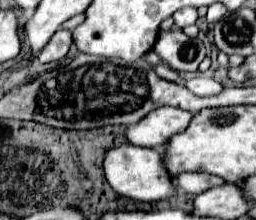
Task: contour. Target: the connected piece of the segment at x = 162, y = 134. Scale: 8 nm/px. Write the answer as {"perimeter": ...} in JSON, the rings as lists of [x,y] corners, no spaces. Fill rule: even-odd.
{"perimeter":[[[160,107],[148,113],[144,121],[138,121],[136,125],[130,125],[124,131],[126,141],[140,147],[162,147],[172,133],[180,133],[188,127],[192,113],[176,109],[176,107]]]}

